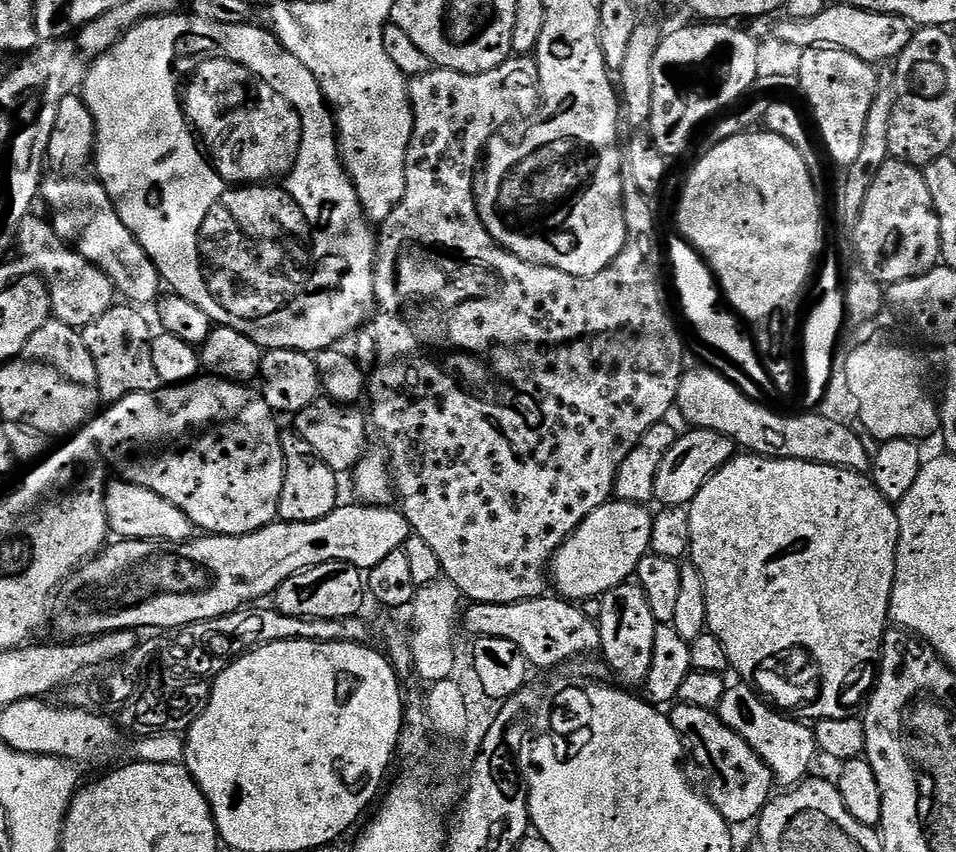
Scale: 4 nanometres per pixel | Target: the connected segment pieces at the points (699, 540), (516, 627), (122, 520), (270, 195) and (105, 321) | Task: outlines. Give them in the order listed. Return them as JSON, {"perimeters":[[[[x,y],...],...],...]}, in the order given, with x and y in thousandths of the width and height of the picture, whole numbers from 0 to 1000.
{"perimeters":[[[[771,533],[745,556],[734,570],[734,575],[724,586],[723,592],[719,593],[719,599],[722,603],[722,627],[724,628],[722,661],[730,669],[730,674],[734,674],[734,683],[738,688],[740,741],[748,744],[751,754],[759,758],[765,788],[767,790],[770,788],[775,799],[782,800],[786,799],[785,796],[791,788],[794,790],[800,783],[798,779],[806,770],[814,769],[815,771],[829,763],[840,763],[858,784],[860,816],[857,818],[856,827],[858,826],[859,837],[878,837],[880,835],[878,833],[879,811],[886,805],[887,797],[903,779],[908,779],[911,775],[912,778],[919,776],[925,759],[925,743],[931,737],[929,712],[935,688],[937,647],[941,626],[934,588],[923,581],[905,555],[893,554],[889,549],[848,545],[842,540],[804,538],[794,533]]],[[[570,697],[561,704],[537,709],[491,708],[483,723],[483,732],[495,742],[495,748],[529,749],[538,754],[558,785],[582,784],[601,770],[614,771],[628,759],[627,731],[611,719],[610,712],[582,697]]],[[[129,561],[118,562],[113,569],[111,603],[114,621],[120,628],[122,624],[126,634],[168,634],[175,638],[196,638],[203,629],[199,608],[195,608],[182,589],[174,589],[169,580],[161,580],[161,575],[153,575],[153,570],[137,568]]],[[[181,16],[158,19],[135,33],[118,56],[96,74],[86,100],[88,119],[100,144],[98,197],[100,192],[104,210],[119,232],[124,251],[162,306],[171,330],[176,338],[180,337],[177,339],[183,346],[210,359],[231,362],[240,371],[238,376],[248,381],[260,380],[264,386],[259,384],[258,393],[276,411],[306,408],[334,415],[340,408],[353,407],[359,394],[379,384],[381,374],[390,370],[395,357],[394,330],[389,329],[389,324],[394,323],[395,277],[385,264],[387,258],[376,224],[358,191],[354,141],[335,95],[317,72],[286,43],[279,32],[268,32],[267,27],[233,28],[200,16]]],[[[122,356],[115,364],[111,364],[107,373],[94,378],[86,386],[90,406],[98,420],[100,452],[110,475],[121,474],[136,462],[166,460],[169,454],[161,427],[164,386],[159,386],[159,376],[151,367],[153,365],[150,360],[129,356]]]]}

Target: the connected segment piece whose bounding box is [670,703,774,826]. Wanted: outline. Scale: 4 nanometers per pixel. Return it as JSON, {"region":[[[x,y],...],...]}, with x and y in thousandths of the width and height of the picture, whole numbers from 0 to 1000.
{"region":[[[708,825],[706,830],[707,832],[701,836],[703,851],[705,857],[709,857],[709,862],[714,864],[723,891],[724,887],[728,891],[729,899],[736,905],[736,911],[741,914],[738,933],[745,940],[745,945],[752,951],[755,960],[762,964],[763,968],[771,969],[770,967],[778,967],[781,962],[790,964],[794,959],[795,952],[802,946],[810,930],[808,905],[804,904],[801,894],[771,859],[764,857],[764,852],[759,852],[759,847],[755,847],[746,832],[712,825]]]}

